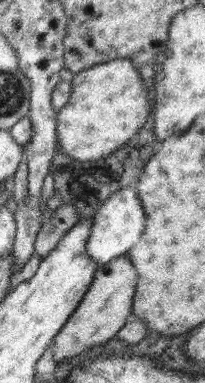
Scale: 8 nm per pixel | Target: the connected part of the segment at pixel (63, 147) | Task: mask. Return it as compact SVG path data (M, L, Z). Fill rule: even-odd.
M128 59L96 64L74 75L71 95L58 112L56 123L59 151L70 158L91 162L109 157L129 143L150 114L150 88Z

